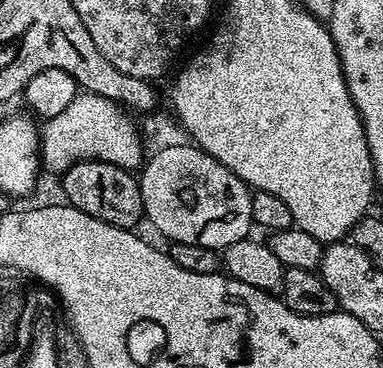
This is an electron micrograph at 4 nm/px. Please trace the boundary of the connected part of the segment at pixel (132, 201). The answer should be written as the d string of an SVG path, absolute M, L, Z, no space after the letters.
M93 160L78 162L66 170L62 175L62 181L64 181L63 200L78 211L82 211L94 219L102 219L119 229L135 230L137 228L136 224L142 221L144 217L144 204L142 203L142 195L140 194L140 182L129 170L123 169L120 166Z

